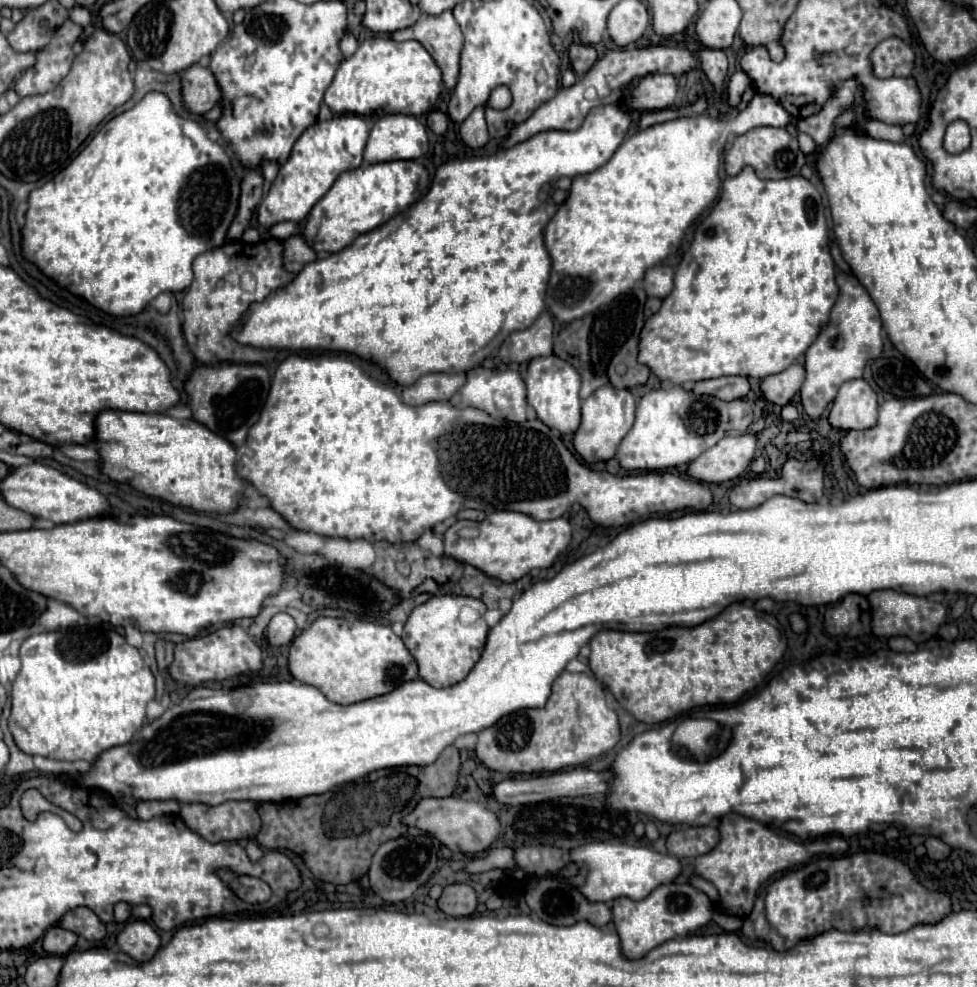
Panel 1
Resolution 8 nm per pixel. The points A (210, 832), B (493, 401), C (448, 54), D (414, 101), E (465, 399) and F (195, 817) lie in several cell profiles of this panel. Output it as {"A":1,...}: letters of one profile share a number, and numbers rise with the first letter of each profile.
{"A":1,"B":2,"C":3,"D":4,"E":2,"F":1}

